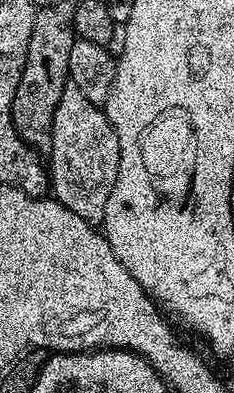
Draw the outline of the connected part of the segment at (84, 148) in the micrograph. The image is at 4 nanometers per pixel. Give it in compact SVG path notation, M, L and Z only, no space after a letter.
M66 84L55 107L47 150L52 196L60 205L67 207L67 211L75 211L79 219L90 223L104 222L107 199L111 199L111 187L115 187L118 167L119 139L104 108L91 103L91 99L87 99L79 87Z

